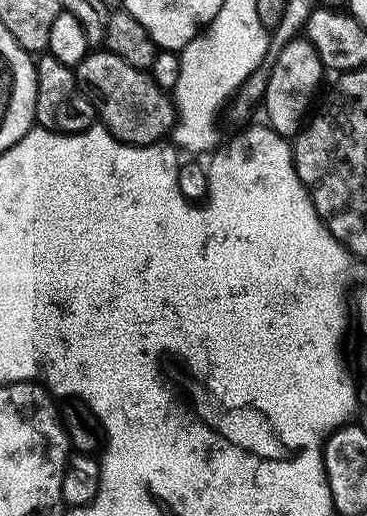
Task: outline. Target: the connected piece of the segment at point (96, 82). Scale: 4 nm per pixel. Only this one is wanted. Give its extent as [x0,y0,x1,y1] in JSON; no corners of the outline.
[75,50,177,144]

